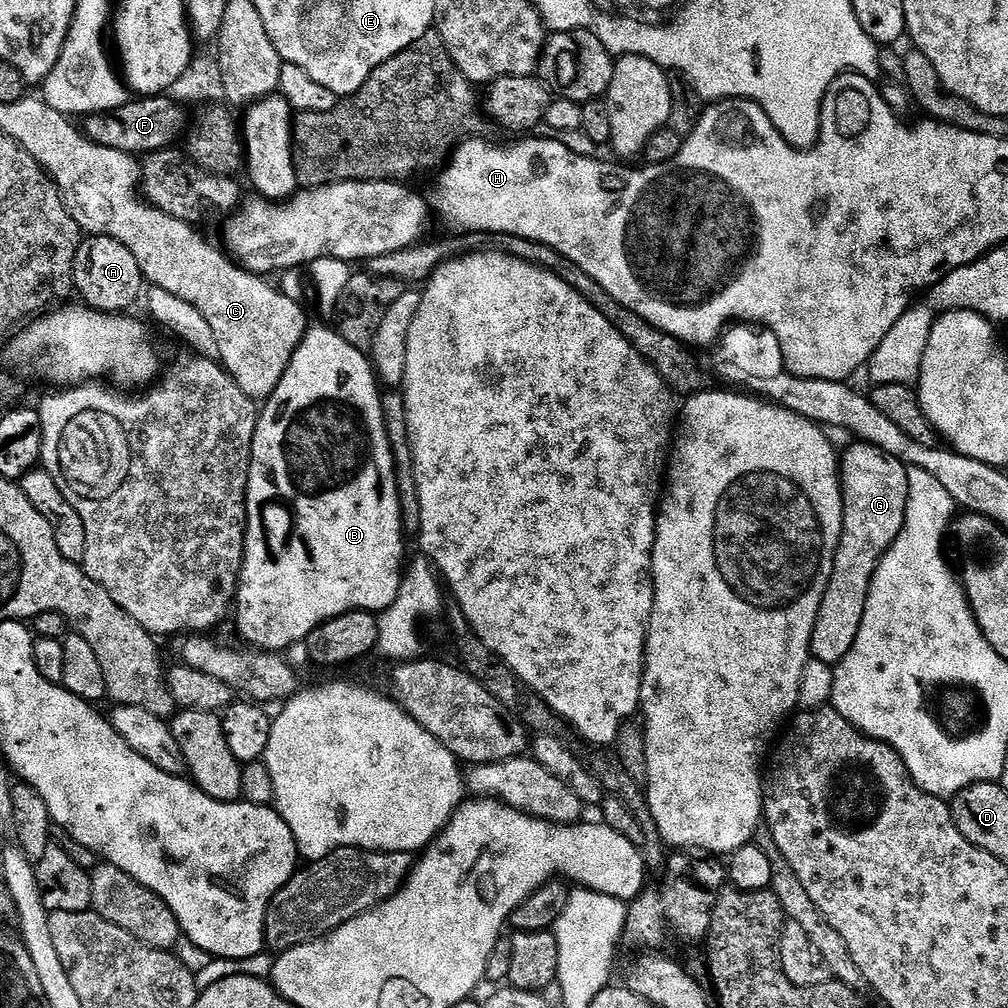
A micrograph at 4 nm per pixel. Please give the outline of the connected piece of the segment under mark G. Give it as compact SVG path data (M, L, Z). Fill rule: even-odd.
M854 443L839 457L840 482L844 489L844 533L812 635L812 656L833 666L846 658L858 634L876 567L902 530L908 501L906 465L874 444Z

